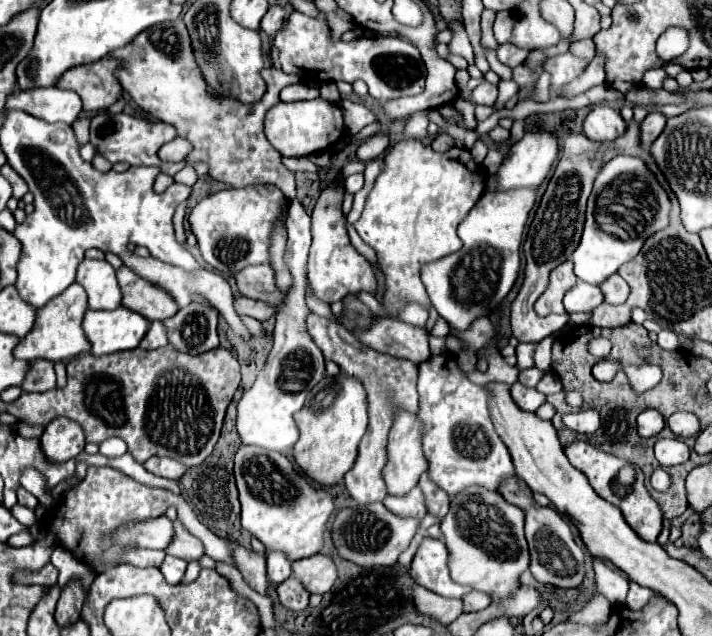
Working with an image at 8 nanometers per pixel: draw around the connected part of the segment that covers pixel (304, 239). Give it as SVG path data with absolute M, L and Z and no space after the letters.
M299 200L291 202L287 216L287 232L289 240L285 262L293 274L293 288L287 298L287 304L277 316L277 324L273 330L273 350L269 352L267 364L237 404L237 432L241 436L241 442L275 452L287 452L297 442L299 432L295 428L293 414L303 406L311 388L325 374L323 352L319 352L315 342L305 332L305 316L309 314L309 308L305 304L305 274L307 256L311 248L311 216L303 210Z

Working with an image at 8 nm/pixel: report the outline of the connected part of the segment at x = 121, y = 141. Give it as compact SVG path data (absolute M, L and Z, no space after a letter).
M97 112L91 118L91 144L97 146L97 152L103 154L107 160L115 162L129 162L131 166L156 166L161 172L174 176L185 166L190 165L185 160L179 163L167 163L159 160L157 150L175 138L175 128L163 122L149 122L143 118L135 118L129 114L109 114Z

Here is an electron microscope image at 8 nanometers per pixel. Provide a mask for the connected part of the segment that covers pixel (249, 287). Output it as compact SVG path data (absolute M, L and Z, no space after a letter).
M257 264L257 266L247 266L239 274L235 274L237 290L241 296L247 298L257 298L265 302L279 302L281 292L275 286L273 270L269 264Z

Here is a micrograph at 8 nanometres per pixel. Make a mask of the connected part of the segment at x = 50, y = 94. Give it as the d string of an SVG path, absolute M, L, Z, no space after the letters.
M33 88L33 90L15 90L7 98L5 110L23 110L45 122L65 122L73 124L81 114L81 98L71 90L51 88Z

